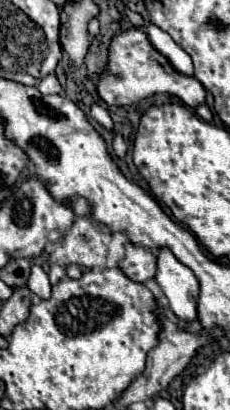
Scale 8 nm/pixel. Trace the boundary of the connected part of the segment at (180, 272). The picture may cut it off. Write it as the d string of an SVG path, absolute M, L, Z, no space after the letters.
M168 248L158 252L158 274L156 282L168 298L170 310L180 316L184 322L196 320L196 302L198 302L198 280L190 268L180 264Z

